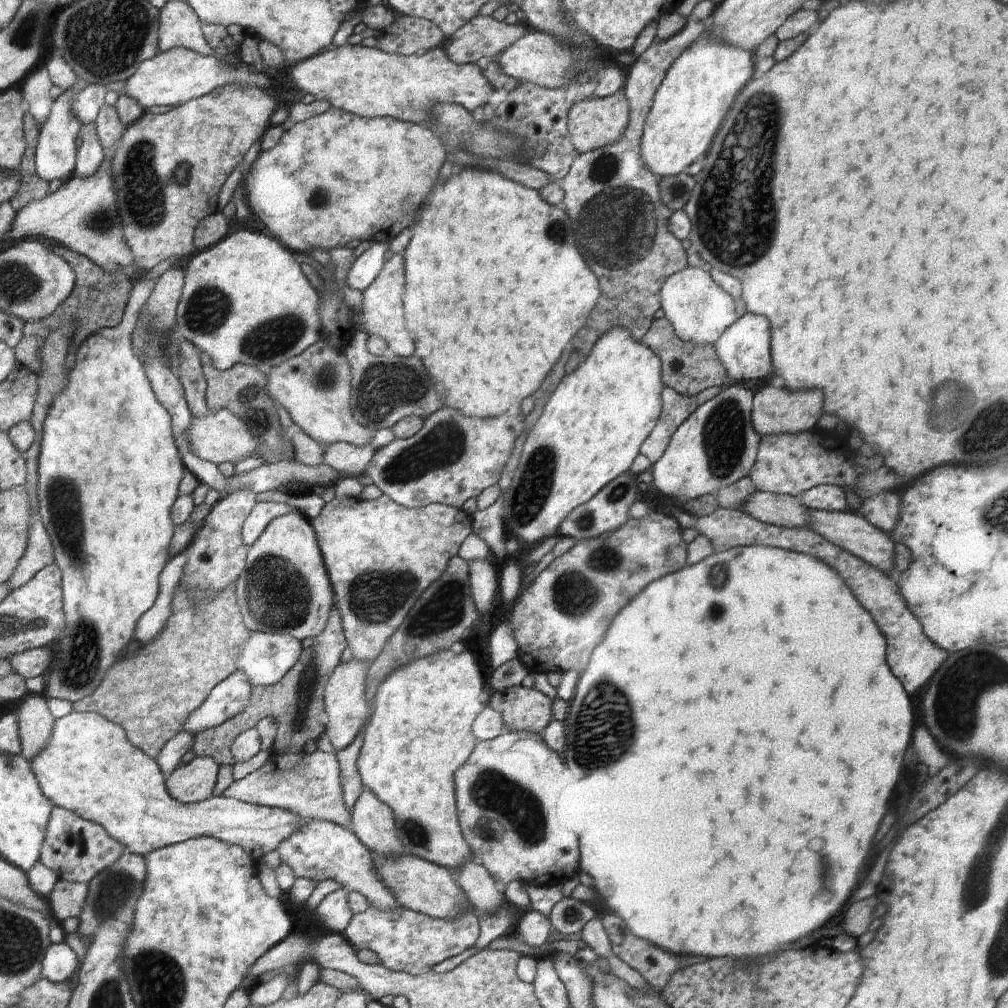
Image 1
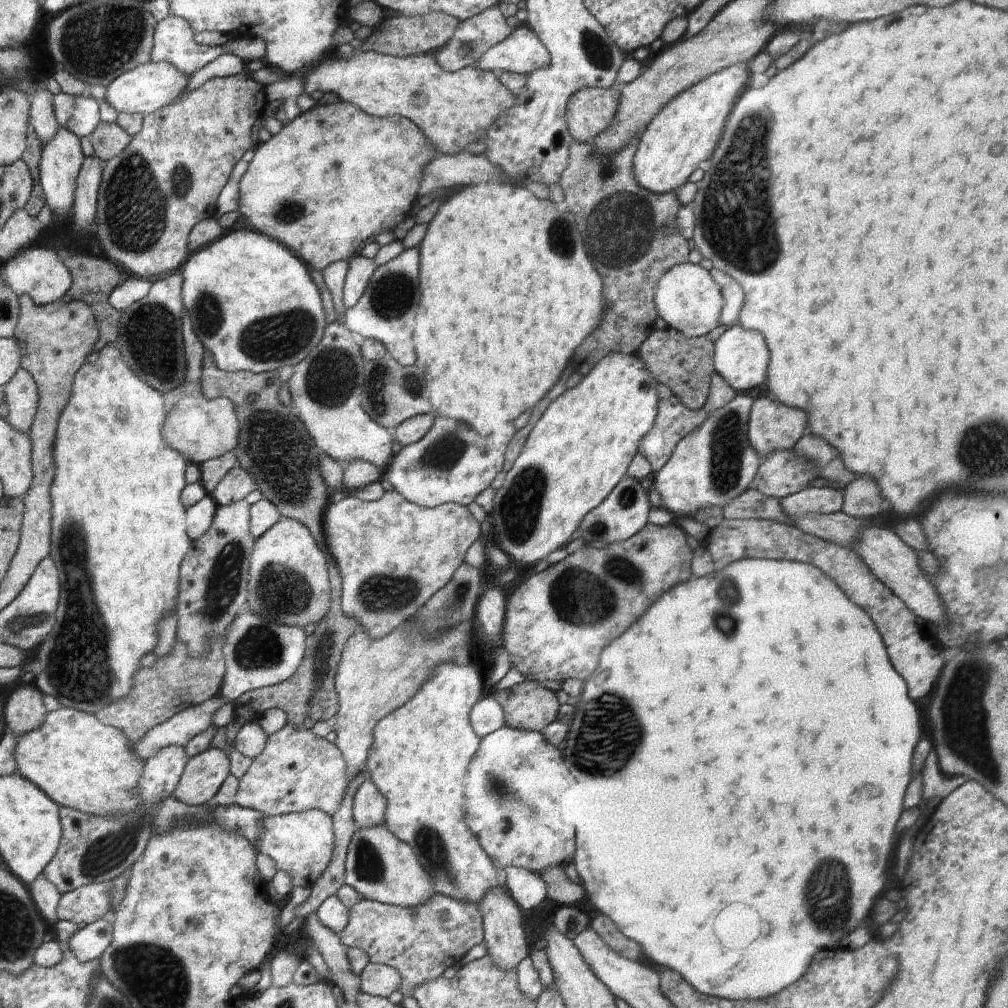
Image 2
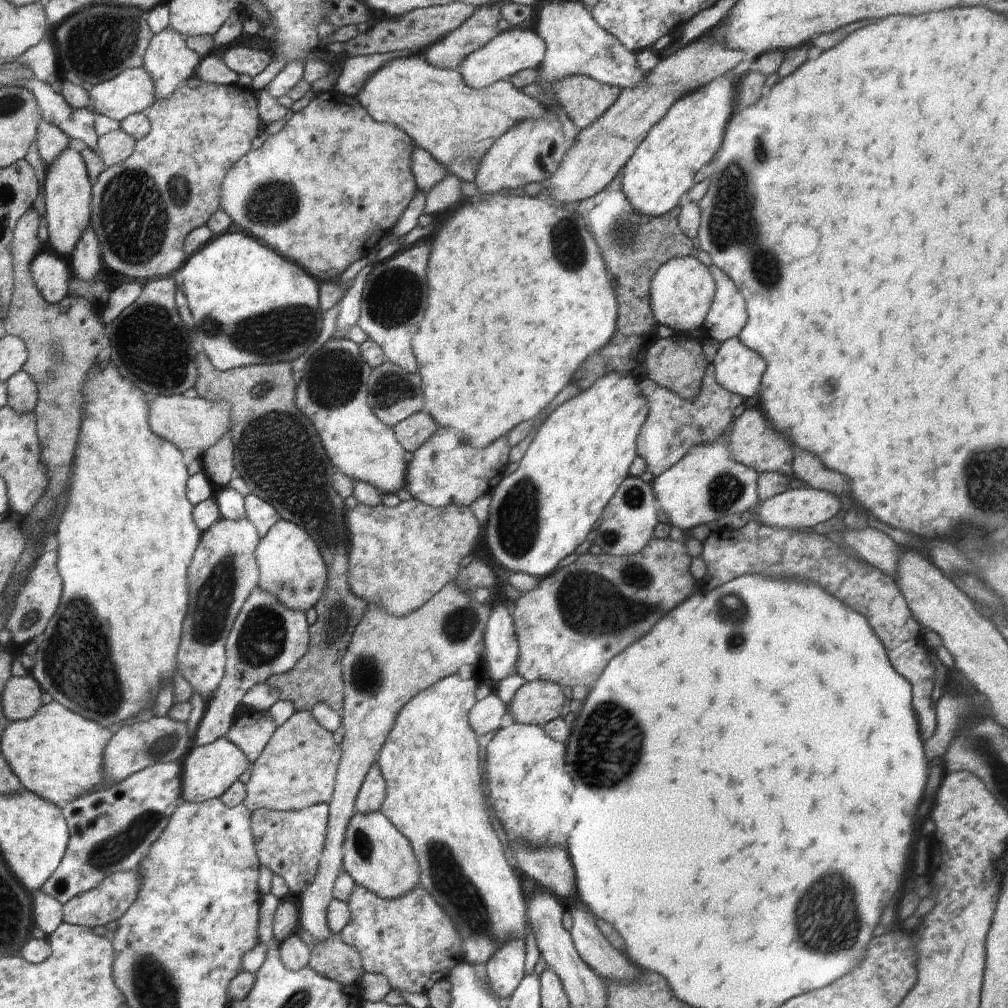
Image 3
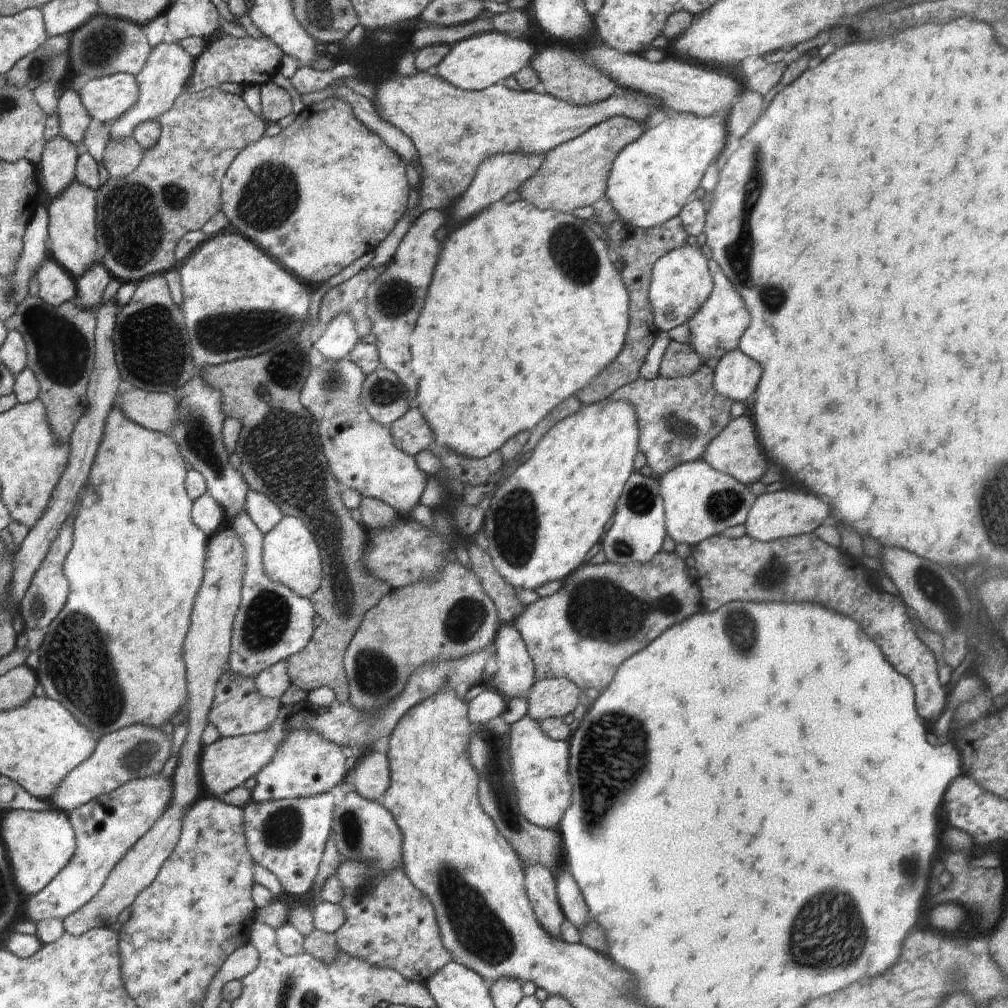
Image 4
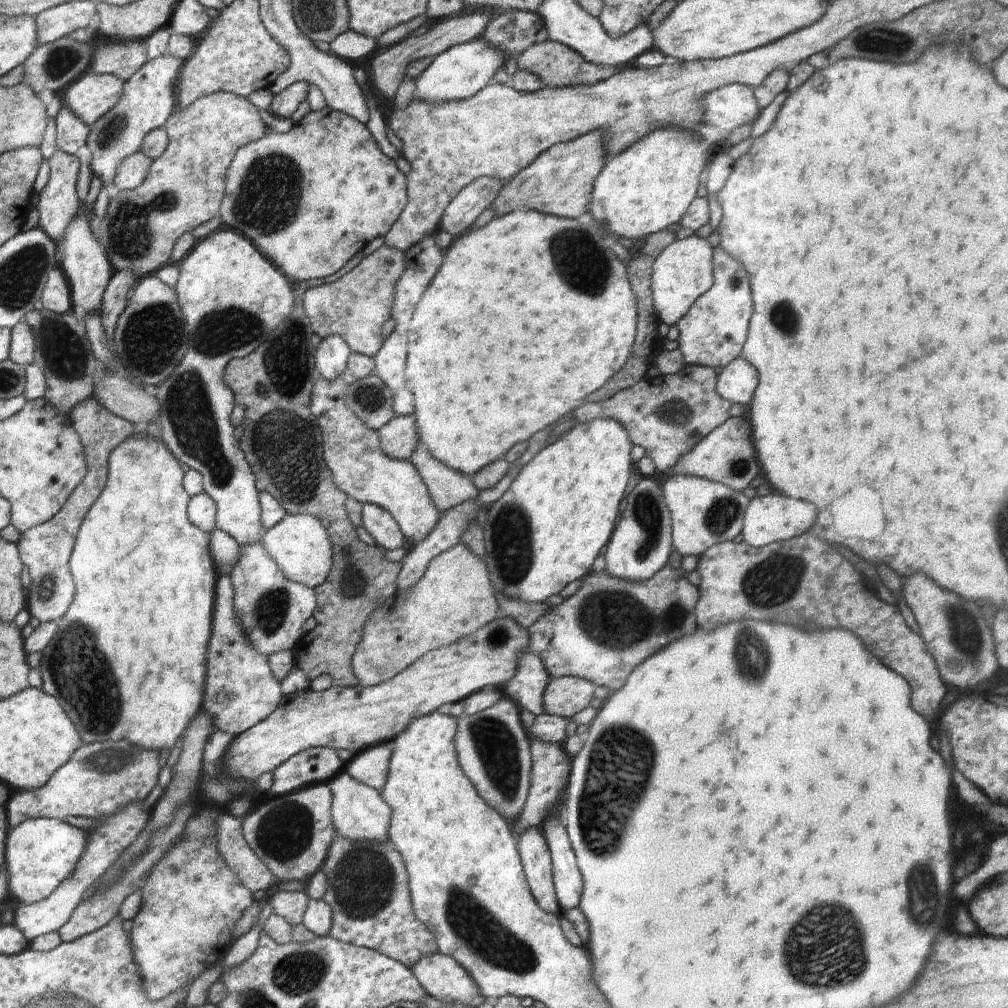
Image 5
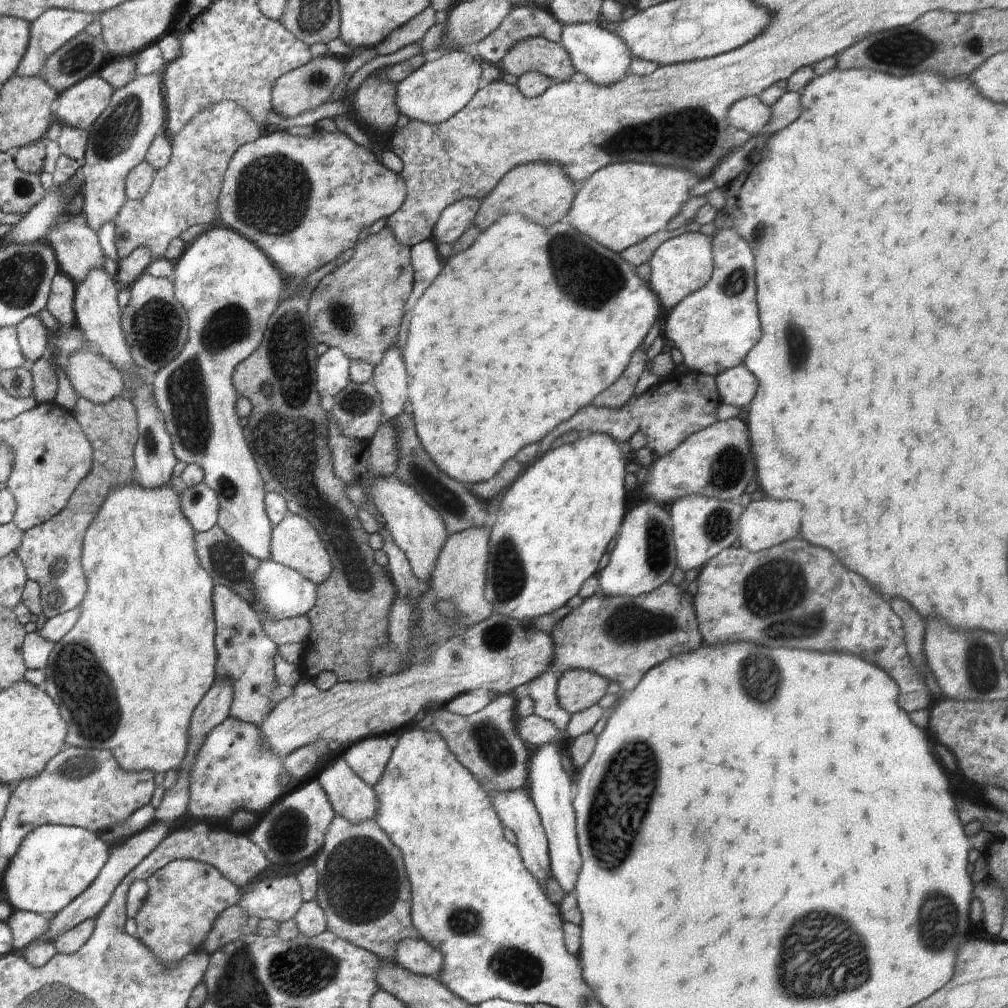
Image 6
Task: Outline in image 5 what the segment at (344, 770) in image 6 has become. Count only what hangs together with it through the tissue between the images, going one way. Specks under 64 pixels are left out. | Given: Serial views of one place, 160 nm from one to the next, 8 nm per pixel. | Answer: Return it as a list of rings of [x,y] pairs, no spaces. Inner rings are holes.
[[[344,771],[332,777],[326,783],[332,793],[331,817],[335,832],[339,837],[353,843],[360,841],[389,842],[392,811],[377,790],[354,780]]]

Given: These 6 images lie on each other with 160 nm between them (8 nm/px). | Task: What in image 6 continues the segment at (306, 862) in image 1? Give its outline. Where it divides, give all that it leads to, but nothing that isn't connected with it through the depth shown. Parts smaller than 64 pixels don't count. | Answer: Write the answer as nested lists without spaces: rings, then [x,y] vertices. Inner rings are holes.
[[[313,777],[298,784],[293,791],[272,804],[247,837],[264,852],[272,868],[286,868],[306,858],[314,858],[323,846],[324,837],[335,814],[322,785]]]

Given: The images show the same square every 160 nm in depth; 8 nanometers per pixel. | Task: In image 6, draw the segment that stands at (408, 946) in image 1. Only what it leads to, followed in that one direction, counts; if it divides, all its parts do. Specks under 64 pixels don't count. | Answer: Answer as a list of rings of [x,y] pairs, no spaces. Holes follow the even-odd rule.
[[[335,814],[324,837],[323,846],[314,856],[313,864],[320,880],[314,900],[325,912],[328,930],[336,936],[365,948],[382,959],[392,960],[396,956],[399,942],[420,938],[411,921],[411,884],[408,882],[402,854],[374,820],[355,825]]]

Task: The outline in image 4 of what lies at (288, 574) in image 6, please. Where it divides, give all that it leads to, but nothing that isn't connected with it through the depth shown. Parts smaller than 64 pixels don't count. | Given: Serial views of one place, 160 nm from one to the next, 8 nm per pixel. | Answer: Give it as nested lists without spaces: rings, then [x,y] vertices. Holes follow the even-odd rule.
[[[245,510],[239,512],[229,523],[245,548],[241,601],[231,632],[229,673],[232,679],[254,679],[267,668],[282,663],[308,646],[315,631],[312,620],[317,612],[310,600],[298,596],[292,589],[273,581],[267,575],[263,565],[263,540],[266,536],[260,532],[248,513]]]

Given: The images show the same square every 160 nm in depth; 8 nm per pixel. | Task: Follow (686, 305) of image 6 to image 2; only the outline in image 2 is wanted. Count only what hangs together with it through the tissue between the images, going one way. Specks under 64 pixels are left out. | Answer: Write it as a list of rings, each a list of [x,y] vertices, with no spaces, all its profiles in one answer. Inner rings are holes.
[[[713,268],[709,270],[709,273],[720,287],[725,302],[721,310],[719,326],[726,324],[726,326],[731,327],[737,322],[740,309],[744,302],[743,288],[736,280],[720,269]]]

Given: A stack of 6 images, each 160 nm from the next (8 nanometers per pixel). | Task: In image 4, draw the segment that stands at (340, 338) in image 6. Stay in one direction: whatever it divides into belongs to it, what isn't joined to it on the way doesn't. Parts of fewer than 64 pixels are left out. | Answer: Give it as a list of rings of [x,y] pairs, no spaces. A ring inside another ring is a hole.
[[[368,267],[362,269],[358,274],[352,276],[342,284],[336,285],[326,292],[320,302],[319,307],[319,320],[325,323],[329,323],[335,316],[338,316],[341,312],[349,312],[355,320],[355,329],[359,340],[361,336],[365,336],[371,332],[371,322],[367,315],[366,304],[366,289],[368,285],[385,269],[384,267],[377,267],[374,269]]]

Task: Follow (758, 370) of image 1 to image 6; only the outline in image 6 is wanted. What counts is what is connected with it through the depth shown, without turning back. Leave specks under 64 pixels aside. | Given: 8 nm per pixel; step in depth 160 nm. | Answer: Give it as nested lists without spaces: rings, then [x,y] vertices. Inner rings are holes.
[[[745,364],[725,370],[716,375],[717,392],[722,402],[744,408],[757,394],[757,378]]]

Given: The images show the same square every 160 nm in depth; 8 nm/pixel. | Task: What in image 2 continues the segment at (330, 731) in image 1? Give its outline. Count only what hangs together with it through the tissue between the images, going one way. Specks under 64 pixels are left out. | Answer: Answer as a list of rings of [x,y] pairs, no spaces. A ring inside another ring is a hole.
[[[409,619],[383,638],[372,640],[364,626],[360,626],[342,652],[335,677],[340,710],[332,724],[336,732],[336,747],[346,764],[346,788],[358,774],[365,772],[376,724],[400,706],[404,706],[432,676],[438,664],[455,662],[454,652],[463,647],[469,648],[469,640],[476,627],[469,623],[458,624],[456,628],[440,632],[434,638],[424,636],[418,628],[420,624]]]

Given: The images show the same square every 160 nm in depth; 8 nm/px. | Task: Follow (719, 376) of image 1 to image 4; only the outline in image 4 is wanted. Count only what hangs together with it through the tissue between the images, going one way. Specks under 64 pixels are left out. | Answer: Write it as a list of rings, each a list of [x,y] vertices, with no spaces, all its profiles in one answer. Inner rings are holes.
[[[671,341],[660,364],[659,375],[667,379],[687,377],[694,374],[704,363],[689,343]]]

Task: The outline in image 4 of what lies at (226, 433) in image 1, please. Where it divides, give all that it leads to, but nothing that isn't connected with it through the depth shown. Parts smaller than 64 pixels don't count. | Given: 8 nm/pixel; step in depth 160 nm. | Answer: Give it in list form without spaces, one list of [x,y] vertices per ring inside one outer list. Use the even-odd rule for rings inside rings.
[[[132,390],[118,398],[116,408],[144,428],[166,434],[171,432],[179,420],[179,402],[170,392]]]

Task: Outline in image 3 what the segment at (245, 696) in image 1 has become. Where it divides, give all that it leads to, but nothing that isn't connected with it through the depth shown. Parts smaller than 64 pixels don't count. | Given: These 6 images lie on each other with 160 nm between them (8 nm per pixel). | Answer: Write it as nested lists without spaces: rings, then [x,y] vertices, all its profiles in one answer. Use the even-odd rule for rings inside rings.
[[[150,716],[140,722],[127,722],[116,727],[110,744],[105,748],[104,766],[106,785],[127,779],[143,768],[151,767],[154,763],[164,761],[178,761],[178,758],[188,750],[190,736],[188,736],[187,722],[176,721],[173,716]]]

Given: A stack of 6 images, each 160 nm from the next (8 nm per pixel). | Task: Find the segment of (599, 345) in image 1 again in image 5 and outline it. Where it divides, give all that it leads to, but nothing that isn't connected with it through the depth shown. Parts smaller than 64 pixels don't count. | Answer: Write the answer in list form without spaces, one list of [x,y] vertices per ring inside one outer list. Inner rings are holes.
[[[600,417],[589,420],[586,423],[578,423],[574,428],[568,429],[564,434],[554,436],[554,438],[546,445],[538,454],[535,454],[517,474],[517,477],[511,482],[508,490],[490,508],[487,510],[487,521],[485,522],[483,535],[485,542],[485,555],[483,560],[486,563],[488,576],[496,594],[513,598],[522,599],[529,603],[543,603],[544,600],[559,594],[559,592],[573,580],[584,578],[592,570],[592,563],[600,554],[600,550],[608,544],[611,534],[618,518],[618,506],[622,502],[622,498],[626,496],[626,486],[630,480],[630,468],[632,467],[631,450],[633,444],[629,439],[627,428],[614,419],[605,419]]]

